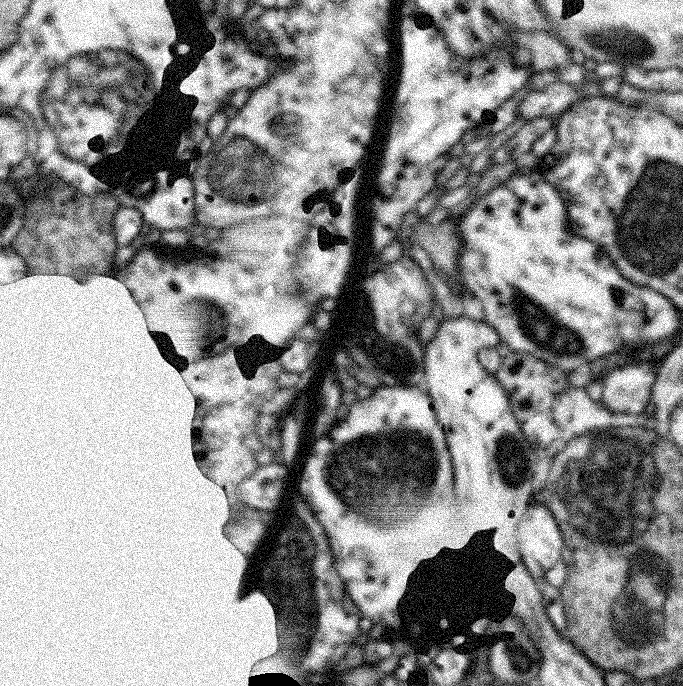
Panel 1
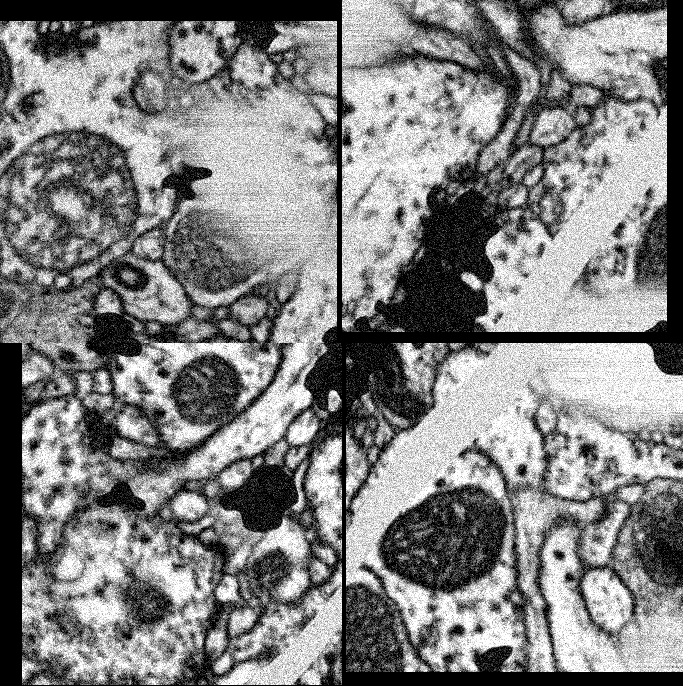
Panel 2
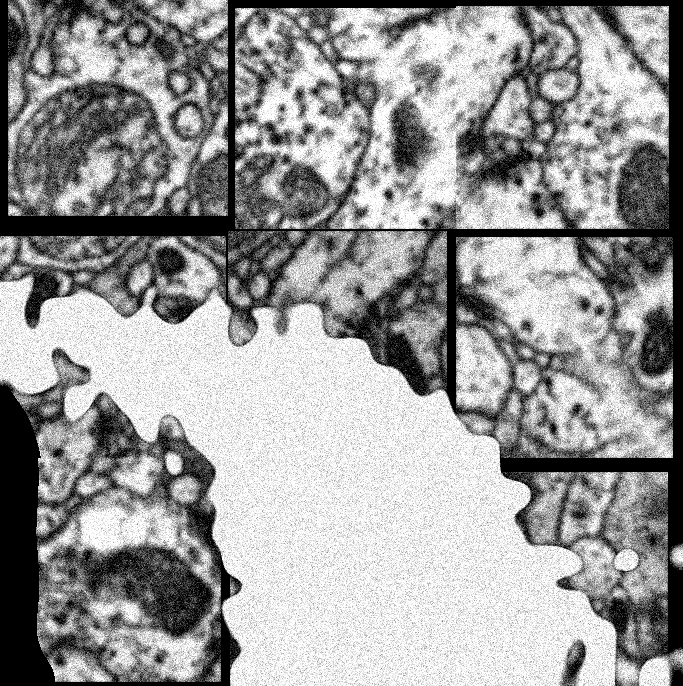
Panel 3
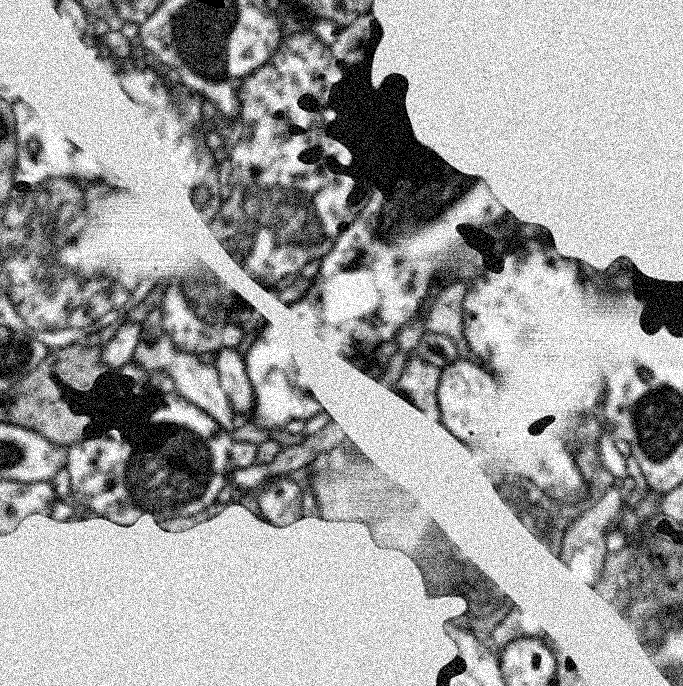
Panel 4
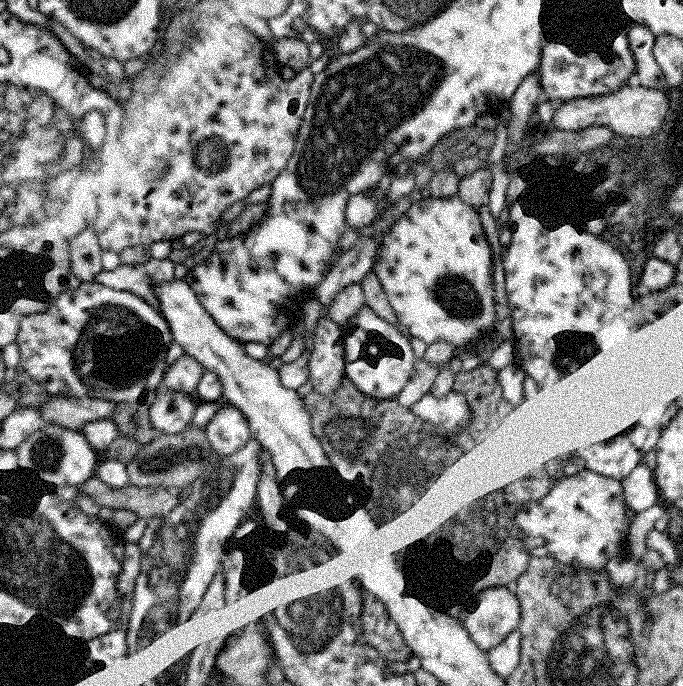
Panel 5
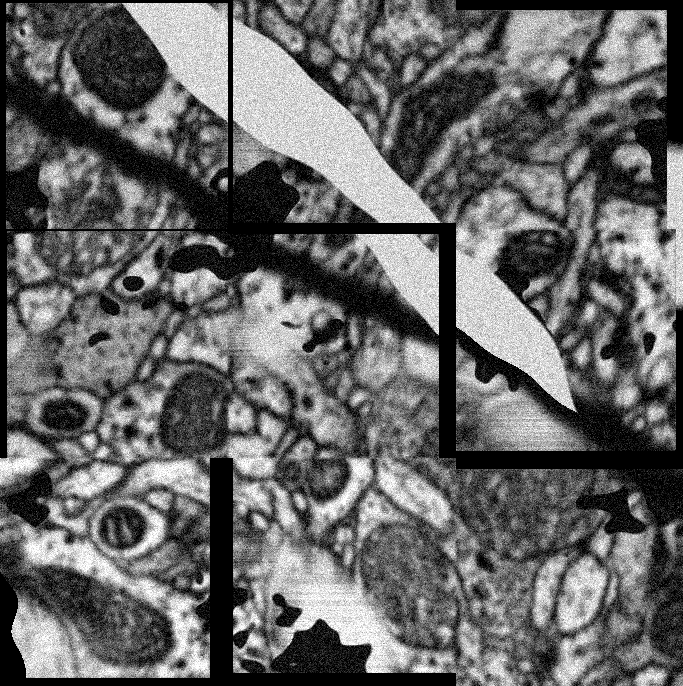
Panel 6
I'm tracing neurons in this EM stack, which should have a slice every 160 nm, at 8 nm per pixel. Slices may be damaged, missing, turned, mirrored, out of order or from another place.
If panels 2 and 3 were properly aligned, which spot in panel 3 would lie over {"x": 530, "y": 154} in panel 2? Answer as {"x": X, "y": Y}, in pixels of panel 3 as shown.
{"x": 531, "y": 118}

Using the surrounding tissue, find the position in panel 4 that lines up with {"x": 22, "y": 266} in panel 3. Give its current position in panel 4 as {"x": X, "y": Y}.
{"x": 1, "y": 329}

